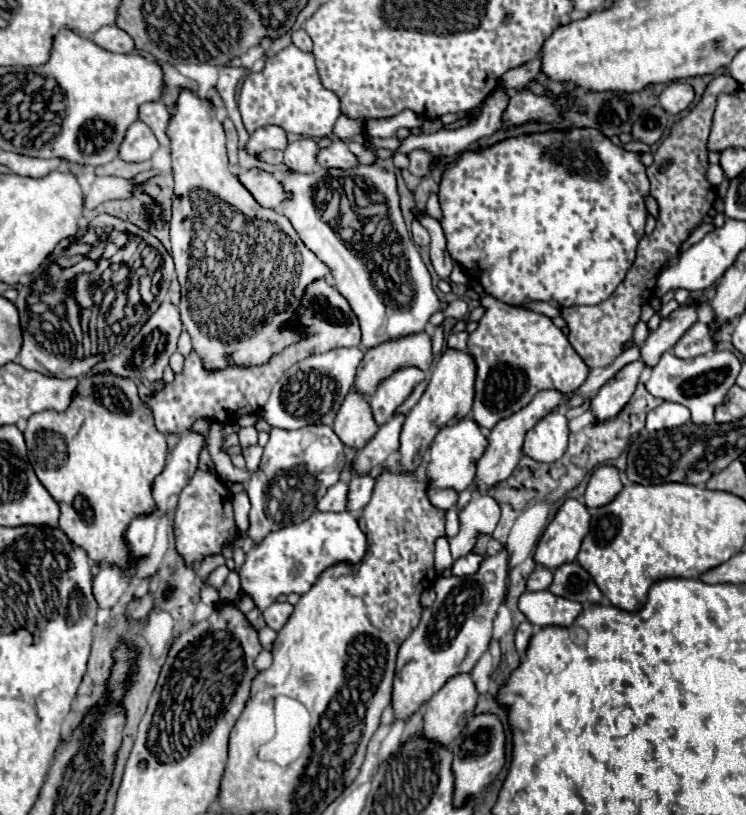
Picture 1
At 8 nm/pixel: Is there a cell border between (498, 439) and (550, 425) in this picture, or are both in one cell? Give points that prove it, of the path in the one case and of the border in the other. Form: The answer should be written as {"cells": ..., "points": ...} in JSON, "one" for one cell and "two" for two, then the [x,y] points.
{"cells":"two","points":[[524,454],[522,447],[527,432],[530,432],[531,428],[534,428],[539,423],[539,420],[550,415],[551,412],[561,410]]}

